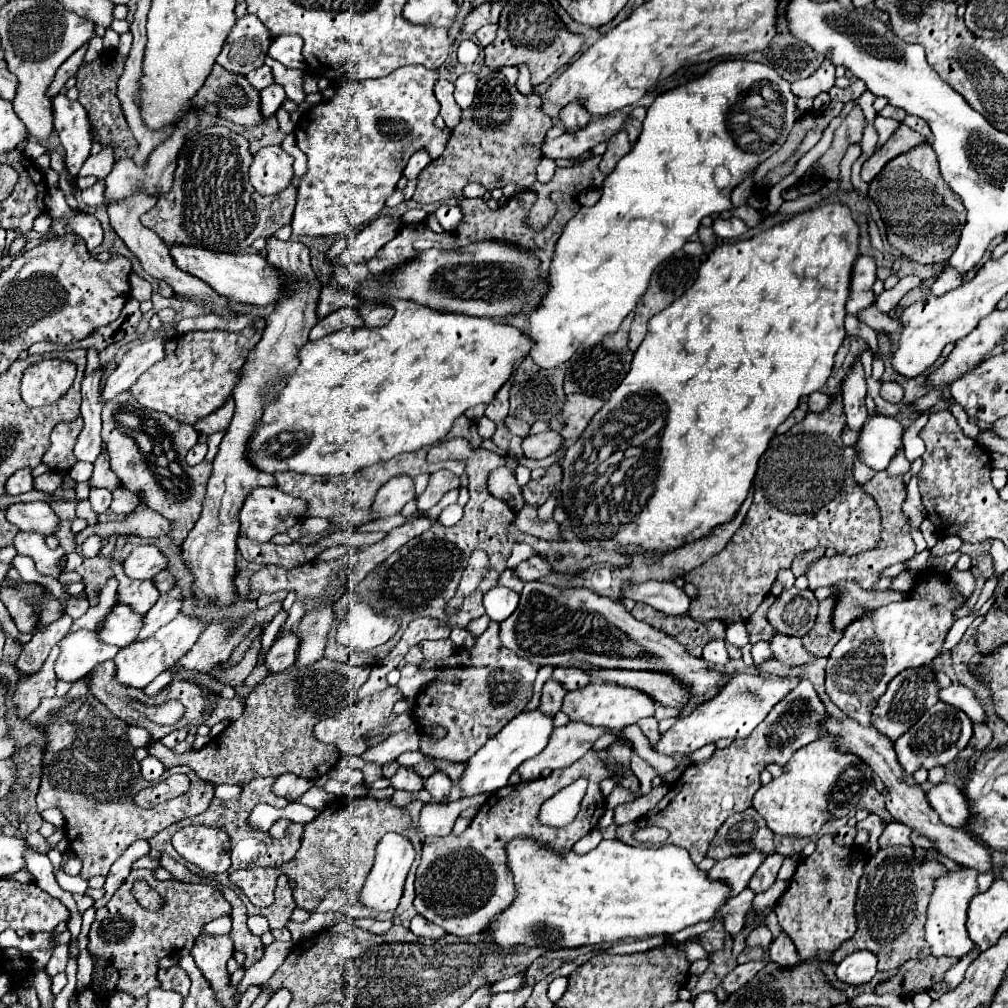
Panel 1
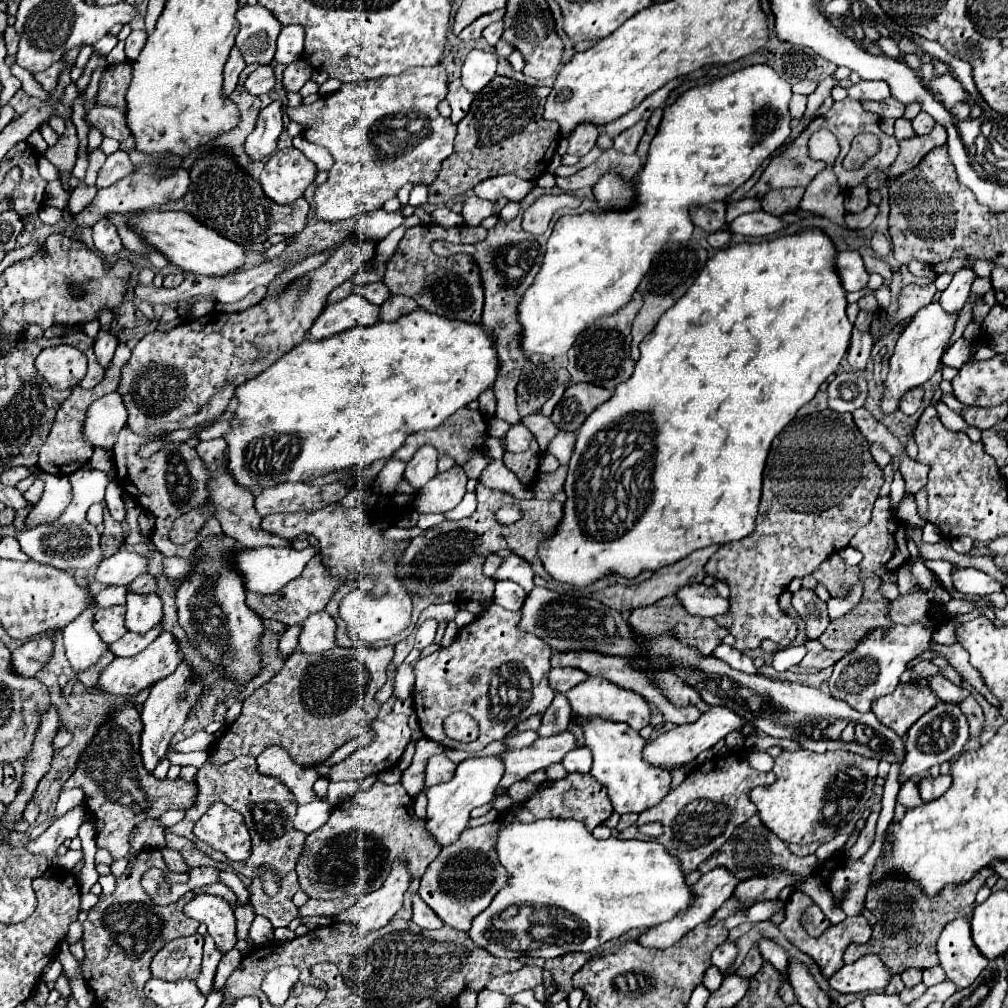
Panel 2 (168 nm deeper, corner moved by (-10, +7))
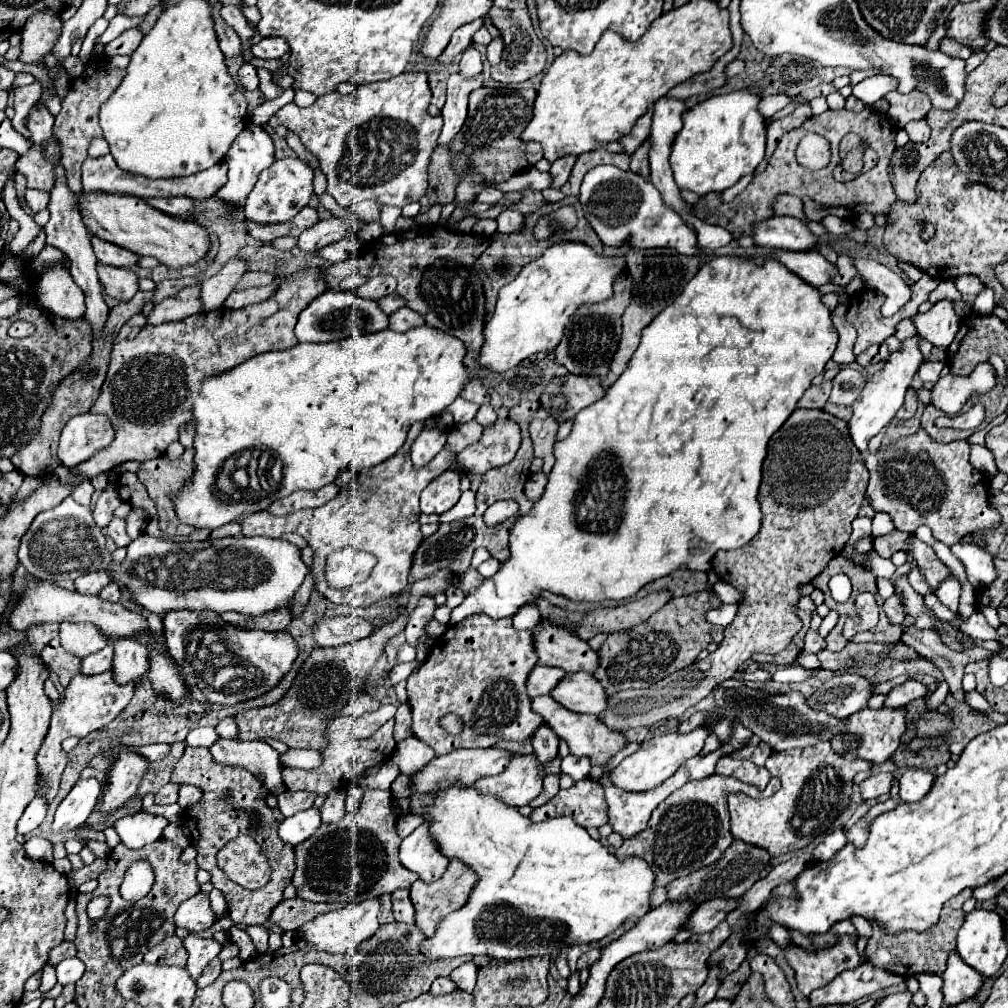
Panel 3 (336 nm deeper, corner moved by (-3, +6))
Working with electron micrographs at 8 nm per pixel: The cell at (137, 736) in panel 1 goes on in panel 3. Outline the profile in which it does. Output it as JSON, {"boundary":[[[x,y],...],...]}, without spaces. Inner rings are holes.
{"boundary":[[[167,783],[157,795],[155,795],[155,803],[157,805],[171,805],[171,803],[175,803],[177,801],[177,791],[179,791],[179,787],[175,787],[173,783]]]}

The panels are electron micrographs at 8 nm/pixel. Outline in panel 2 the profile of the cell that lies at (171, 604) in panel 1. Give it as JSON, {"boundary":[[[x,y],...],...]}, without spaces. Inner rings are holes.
{"boundary":[[[162,622],[156,624],[154,628],[150,628],[146,634],[126,632],[120,640],[110,644],[110,652],[114,652],[116,656],[134,656],[140,650],[144,650],[150,642],[154,642],[160,636],[160,632],[162,632]]]}

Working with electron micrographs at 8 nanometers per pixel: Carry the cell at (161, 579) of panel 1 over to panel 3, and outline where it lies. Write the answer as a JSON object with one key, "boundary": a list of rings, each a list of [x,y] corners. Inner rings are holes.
{"boundary":[[[110,583],[107,585],[98,596],[105,601],[109,601],[111,603],[116,603],[119,601],[121,597],[121,590],[117,583]]]}

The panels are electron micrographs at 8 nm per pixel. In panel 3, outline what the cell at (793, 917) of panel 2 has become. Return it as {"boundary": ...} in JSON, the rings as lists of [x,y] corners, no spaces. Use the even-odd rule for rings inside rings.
{"boundary":[[[843,935],[839,945],[831,949],[809,953],[801,947],[791,947],[791,951],[785,949],[785,957],[795,971],[797,989],[805,997],[815,989],[825,987],[839,973],[847,969],[855,969],[859,965],[857,947],[847,935]]]}

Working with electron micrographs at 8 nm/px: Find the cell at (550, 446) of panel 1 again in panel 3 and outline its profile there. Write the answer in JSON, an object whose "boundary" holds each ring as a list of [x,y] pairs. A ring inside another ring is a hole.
{"boundary":[[[497,419],[493,425],[485,427],[481,439],[457,455],[459,475],[471,479],[473,475],[483,475],[489,469],[507,465],[513,461],[521,445],[519,425],[511,419]]]}

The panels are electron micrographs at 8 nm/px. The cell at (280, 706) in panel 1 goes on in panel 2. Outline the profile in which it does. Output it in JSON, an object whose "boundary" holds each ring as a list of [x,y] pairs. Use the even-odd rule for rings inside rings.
{"boundary":[[[394,646],[384,648],[332,648],[322,654],[302,654],[296,650],[288,656],[282,670],[264,686],[260,686],[250,698],[244,700],[242,714],[228,730],[218,738],[218,742],[208,752],[208,762],[226,764],[236,756],[250,754],[258,758],[266,748],[280,746],[284,748],[290,758],[300,766],[316,766],[326,762],[326,758],[338,750],[344,742],[354,736],[360,736],[370,728],[372,720],[380,712],[380,704],[376,702],[376,692],[386,682],[386,666],[394,656]]]}

